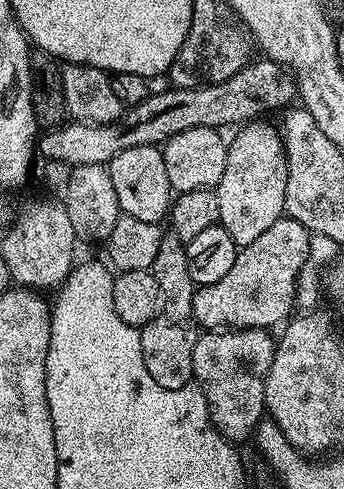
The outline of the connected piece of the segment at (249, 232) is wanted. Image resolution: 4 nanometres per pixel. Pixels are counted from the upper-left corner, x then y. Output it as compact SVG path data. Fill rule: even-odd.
M256 119L245 124L237 132L241 133L233 141L230 141L226 155L226 167L222 171L220 184L215 188L220 212L219 224L223 225L230 239L234 239L237 247L254 243L254 239L258 239L258 235L262 235L270 227L274 227L274 223L278 223L278 219L285 216L288 160L284 154L284 141L280 138L279 128L268 129L268 125L264 121L267 120Z

